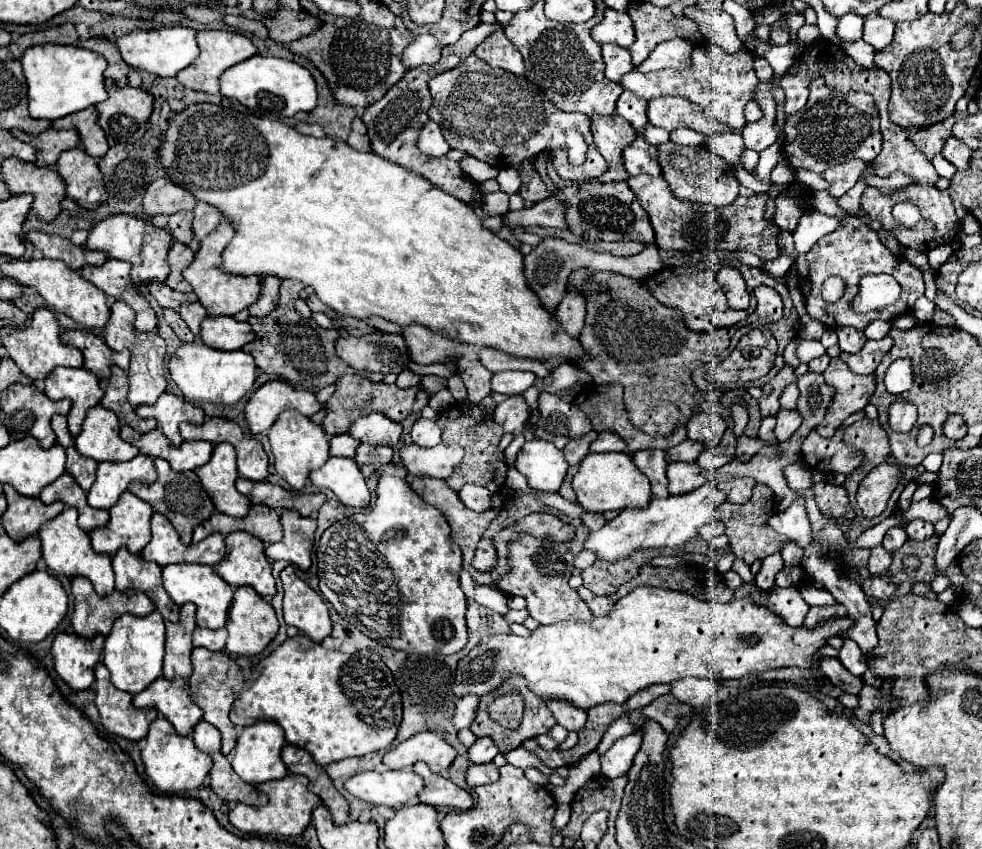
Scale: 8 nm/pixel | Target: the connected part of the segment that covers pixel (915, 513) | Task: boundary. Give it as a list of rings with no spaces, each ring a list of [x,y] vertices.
[[[927,497],[927,499],[919,501],[919,503],[913,503],[907,511],[901,511],[903,523],[909,523],[909,521],[913,521],[917,517],[921,517],[925,521],[931,521],[931,523],[937,523],[937,521],[947,517],[947,511],[945,511],[945,507],[941,503],[937,503],[937,499]]]

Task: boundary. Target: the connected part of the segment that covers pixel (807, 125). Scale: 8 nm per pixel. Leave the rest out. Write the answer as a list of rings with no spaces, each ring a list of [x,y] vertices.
[[[811,81],[809,101],[795,115],[787,117],[783,157],[793,163],[793,167],[803,167],[815,173],[823,173],[827,167],[845,163],[851,159],[861,159],[865,163],[873,161],[881,151],[881,131],[879,115],[873,97],[861,91],[841,93],[829,89],[823,81]]]

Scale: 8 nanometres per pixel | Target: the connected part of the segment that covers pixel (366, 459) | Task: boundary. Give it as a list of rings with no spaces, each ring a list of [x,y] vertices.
[[[359,445],[357,447],[357,463],[365,465],[365,463],[389,463],[393,457],[393,449],[391,447],[373,447],[373,445]]]

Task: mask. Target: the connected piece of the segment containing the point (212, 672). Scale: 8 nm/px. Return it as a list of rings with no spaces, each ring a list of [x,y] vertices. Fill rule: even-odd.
[[[199,647],[191,653],[191,661],[193,661],[193,675],[189,679],[191,699],[203,709],[203,719],[221,731],[221,745],[223,745],[221,753],[229,755],[237,741],[237,729],[229,721],[229,709],[231,709],[237,693],[243,687],[241,669],[235,663],[235,659],[229,657],[227,653],[211,653],[211,651],[205,651],[203,647]]]

